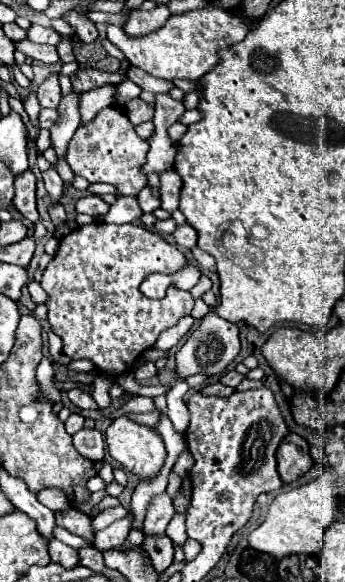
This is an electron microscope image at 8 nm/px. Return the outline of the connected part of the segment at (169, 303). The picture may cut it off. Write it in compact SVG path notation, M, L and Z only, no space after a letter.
M94 221L82 225L60 239L60 249L42 275L42 289L48 293L48 323L64 341L70 359L88 357L102 375L132 371L134 361L144 353L164 329L174 327L194 309L194 297L176 287L164 299L148 299L140 293L140 283L150 273L176 273L188 261L158 233L136 223L110 225Z

